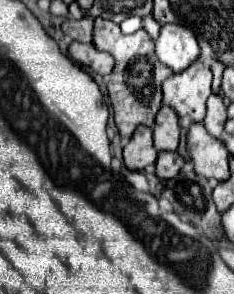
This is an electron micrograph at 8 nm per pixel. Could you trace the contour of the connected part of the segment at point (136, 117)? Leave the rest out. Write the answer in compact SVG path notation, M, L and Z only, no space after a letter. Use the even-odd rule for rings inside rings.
M98 17L94 21L94 47L100 51L110 53L116 59L116 67L112 71L112 79L108 83L108 95L114 107L114 121L122 135L122 143L126 145L138 125L154 125L156 113L162 107L162 81L172 75L172 69L166 69L154 57L154 41L146 31L136 31L132 35L124 35L120 27L112 21Z

